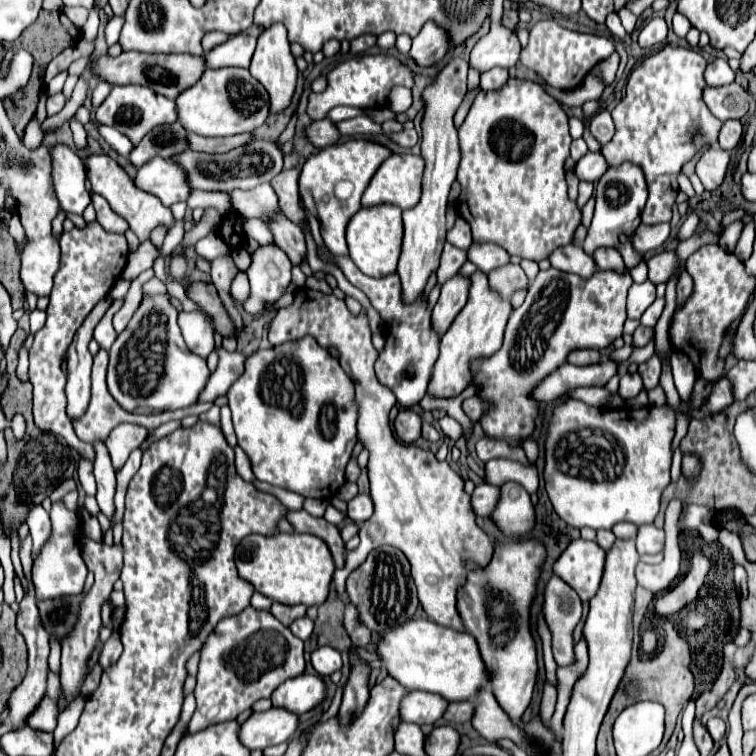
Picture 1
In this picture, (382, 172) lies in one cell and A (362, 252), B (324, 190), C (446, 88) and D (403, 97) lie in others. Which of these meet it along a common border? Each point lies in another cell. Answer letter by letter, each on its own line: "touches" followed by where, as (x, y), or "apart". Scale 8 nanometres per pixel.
A: touches (384, 203)
B: touches (371, 176)
C: touches (420, 184)
D: apart

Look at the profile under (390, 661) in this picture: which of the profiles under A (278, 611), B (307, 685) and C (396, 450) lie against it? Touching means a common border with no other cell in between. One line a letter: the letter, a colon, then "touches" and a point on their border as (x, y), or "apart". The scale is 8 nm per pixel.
A: apart
B: apart
C: touches (444, 625)

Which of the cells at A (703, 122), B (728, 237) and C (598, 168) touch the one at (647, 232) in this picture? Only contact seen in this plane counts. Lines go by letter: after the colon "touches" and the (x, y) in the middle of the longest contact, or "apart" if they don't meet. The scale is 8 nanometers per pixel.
A: touches (653, 224)
B: apart
C: apart

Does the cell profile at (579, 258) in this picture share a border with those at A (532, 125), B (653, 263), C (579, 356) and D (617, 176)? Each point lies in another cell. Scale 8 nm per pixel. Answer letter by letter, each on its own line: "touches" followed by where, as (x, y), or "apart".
A: touches (559, 247)
B: apart
C: apart
D: touches (585, 251)

